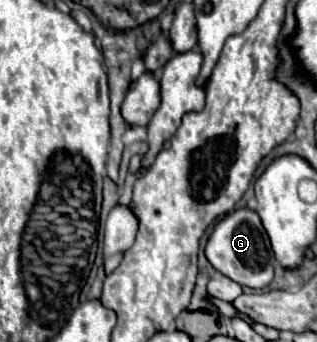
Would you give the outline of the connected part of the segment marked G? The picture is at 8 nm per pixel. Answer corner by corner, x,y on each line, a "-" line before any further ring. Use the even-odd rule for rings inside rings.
241,207
241,209
227,213
213,227
213,233
205,245
205,257
217,271
221,271
229,279
233,279
245,287
261,289
261,287
269,285
273,279
275,259
273,259
273,253
269,247
269,237
261,225
259,215
247,207

